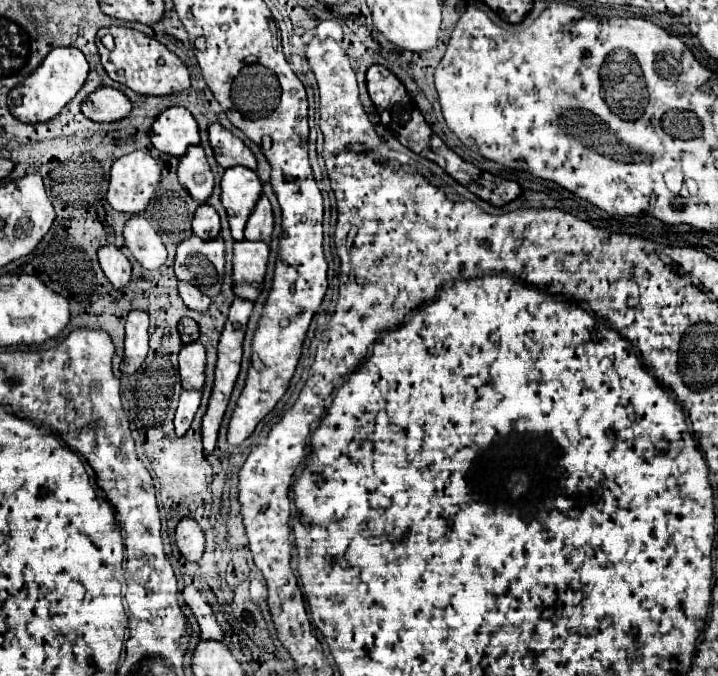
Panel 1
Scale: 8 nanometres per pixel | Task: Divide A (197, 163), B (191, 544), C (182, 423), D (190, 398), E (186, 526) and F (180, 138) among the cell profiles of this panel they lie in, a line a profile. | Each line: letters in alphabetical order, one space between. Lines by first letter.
A
B E
C D
F

